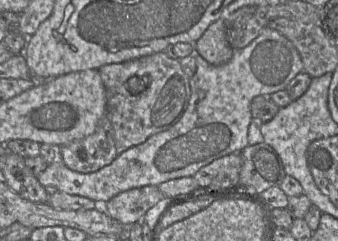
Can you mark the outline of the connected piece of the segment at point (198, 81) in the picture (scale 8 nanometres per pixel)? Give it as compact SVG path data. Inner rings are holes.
M265 27L248 46L234 50L232 58L225 64L215 66L208 63L196 51L197 69L190 78L191 96L180 120L166 131L150 136L145 142L118 154L107 166L91 173L79 173L69 169L63 162L53 163L36 178L49 192L57 190L70 195L87 197L93 201L109 201L117 194L147 185L159 184L180 177L193 177L202 167L231 153L240 153L248 143L248 128L252 121L251 102L258 95L271 95L286 90L289 82L303 72L303 63L295 46L280 32Z

